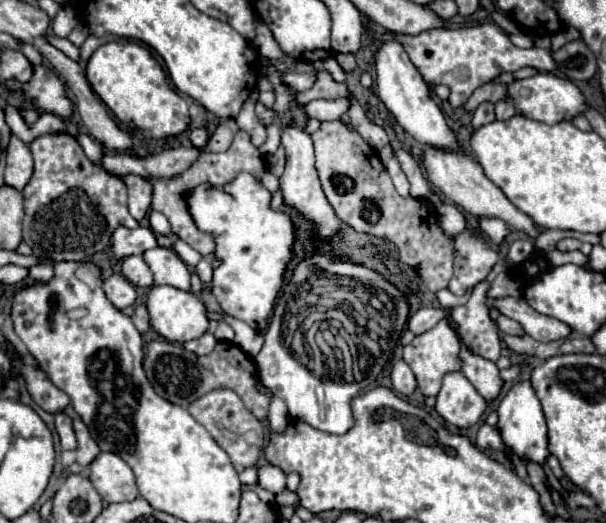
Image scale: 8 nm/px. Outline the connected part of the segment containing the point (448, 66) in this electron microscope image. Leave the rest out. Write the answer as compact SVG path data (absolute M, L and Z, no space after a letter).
M494 23L460 27L460 29L428 29L418 35L386 31L380 37L380 41L392 41L392 39L404 47L410 61L420 71L426 83L442 83L450 89L448 103L452 109L464 107L464 103L468 101L468 97L474 93L476 87L496 79L502 73L512 73L522 67L534 67L538 71L552 71L556 67L550 51L540 47L520 49Z

